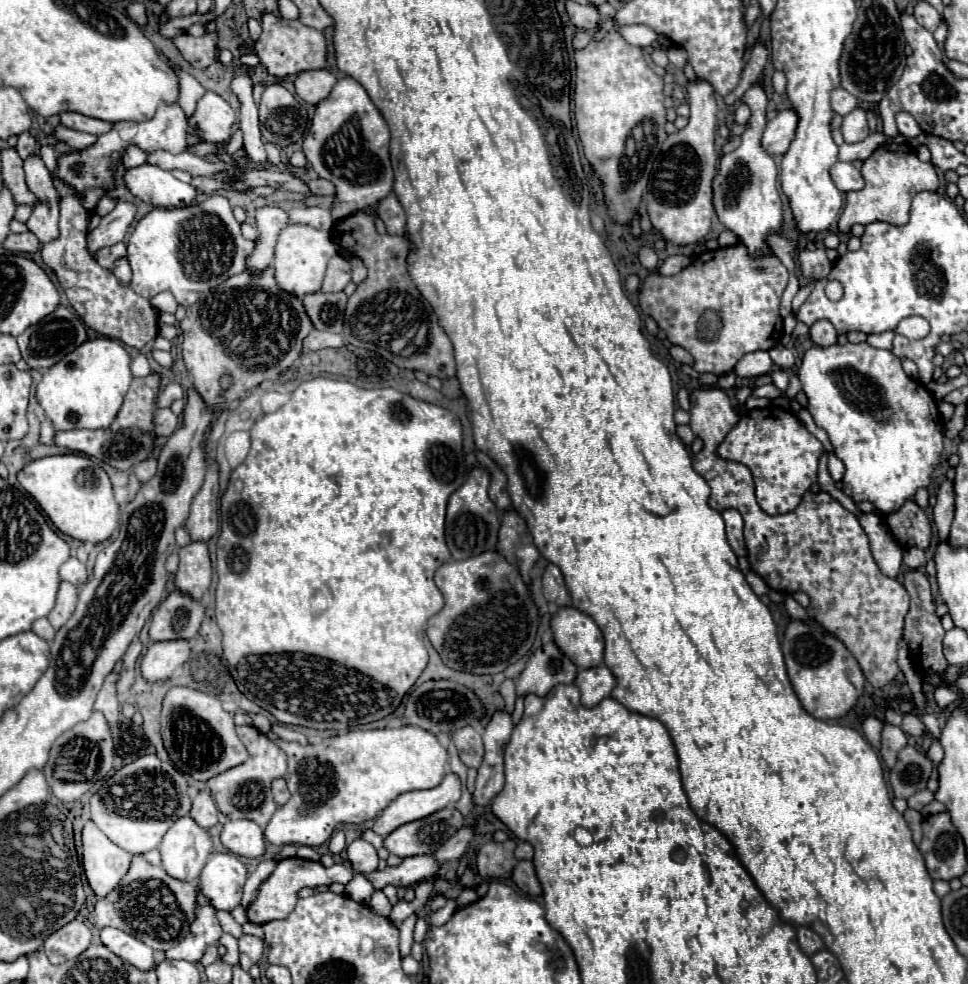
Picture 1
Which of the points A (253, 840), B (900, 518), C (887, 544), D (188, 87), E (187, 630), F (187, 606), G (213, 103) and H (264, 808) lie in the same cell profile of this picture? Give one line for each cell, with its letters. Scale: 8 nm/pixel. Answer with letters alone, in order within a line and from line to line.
A
B
C
D
E F
G
H

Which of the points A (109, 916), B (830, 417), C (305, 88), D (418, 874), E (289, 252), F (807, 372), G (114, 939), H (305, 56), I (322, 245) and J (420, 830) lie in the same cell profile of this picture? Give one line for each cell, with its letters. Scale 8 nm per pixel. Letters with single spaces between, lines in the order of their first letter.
A
B F
C
D
E I
G
H
J

